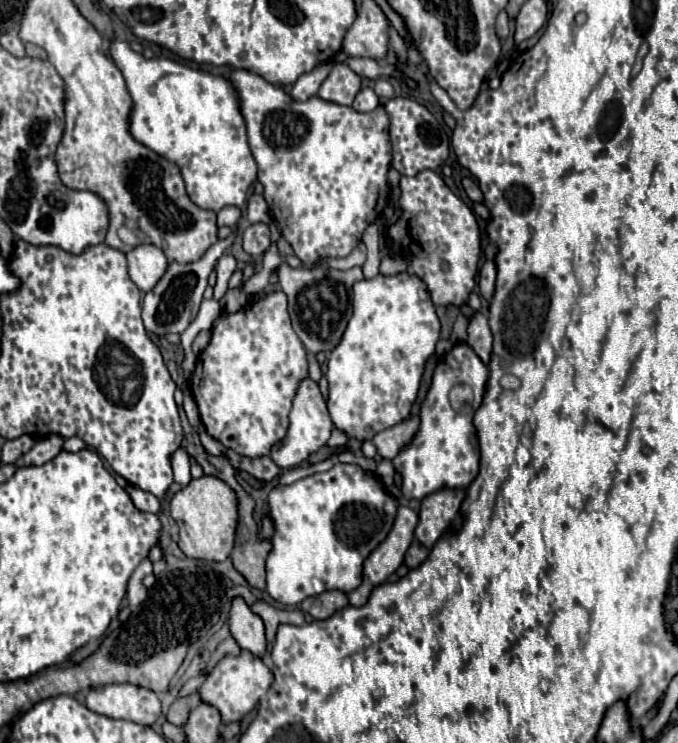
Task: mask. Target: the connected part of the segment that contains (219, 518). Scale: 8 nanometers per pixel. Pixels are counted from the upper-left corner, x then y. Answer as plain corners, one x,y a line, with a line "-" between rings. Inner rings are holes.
209,475
191,479
187,487
173,495
171,517
179,527
179,547
187,557
203,561
225,561
229,557
237,525
237,497
227,483

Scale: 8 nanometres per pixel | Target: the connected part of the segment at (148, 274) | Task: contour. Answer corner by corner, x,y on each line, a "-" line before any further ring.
141,245
127,253
129,277
141,291
151,291
167,269
167,257
159,247

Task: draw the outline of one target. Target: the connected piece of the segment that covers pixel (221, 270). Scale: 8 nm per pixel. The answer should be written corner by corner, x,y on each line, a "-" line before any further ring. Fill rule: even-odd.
221,259
219,263
217,263
217,267
215,267
215,273
217,273
217,285
215,285
215,301
219,301
223,295
225,295
225,291
227,291
227,281
229,281
229,277
233,275
233,271
235,271
235,265
237,263
231,263
231,259

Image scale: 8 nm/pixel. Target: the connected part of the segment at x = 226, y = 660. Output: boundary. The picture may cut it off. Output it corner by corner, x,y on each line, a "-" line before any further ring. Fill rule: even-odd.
243,651
241,657
231,657
231,655
223,657
213,669
213,673
207,677
207,681
199,687
199,695
201,701
219,709
223,723
227,725
251,713
257,707
259,699
269,691
271,683
273,683
273,673
269,671
269,667
265,667
265,663
259,657
251,655
249,651

